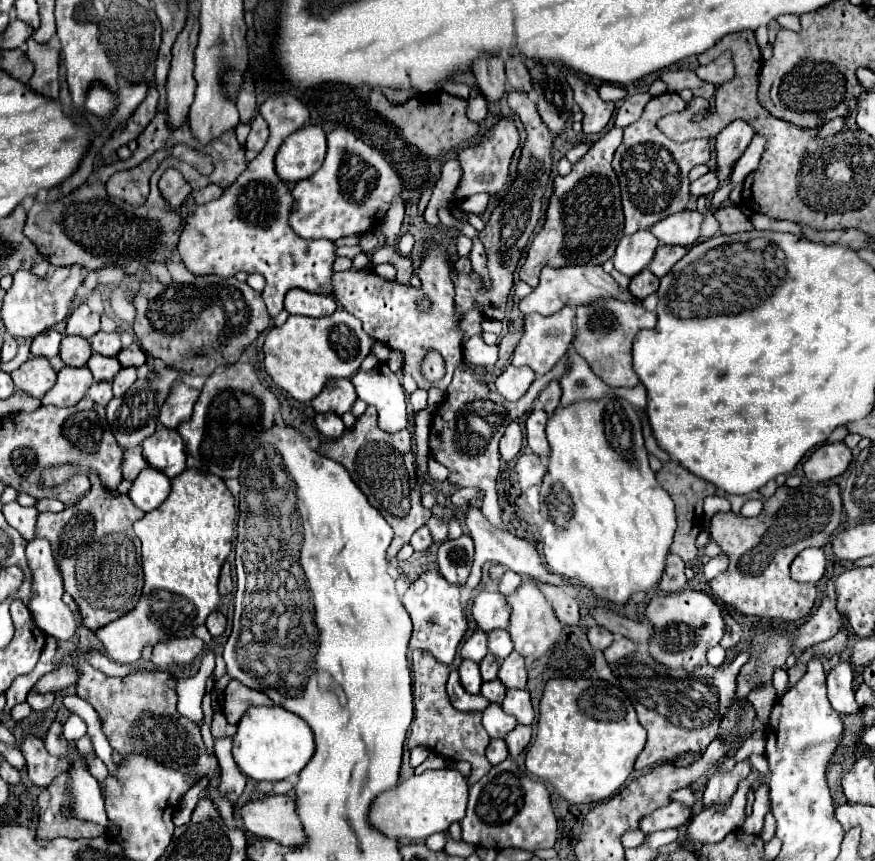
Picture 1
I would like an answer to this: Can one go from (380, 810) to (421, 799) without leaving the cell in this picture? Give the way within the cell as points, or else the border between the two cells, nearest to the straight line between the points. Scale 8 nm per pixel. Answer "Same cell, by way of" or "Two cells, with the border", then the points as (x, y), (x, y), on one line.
Same cell, by way of (400, 801)

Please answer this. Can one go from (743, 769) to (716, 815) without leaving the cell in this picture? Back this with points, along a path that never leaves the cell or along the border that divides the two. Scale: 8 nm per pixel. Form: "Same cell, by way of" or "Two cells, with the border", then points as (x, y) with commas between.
Two cells, with the border (704, 809), (710, 808), (713, 805), (726, 805), (738, 789), (739, 783), (748, 778), (751, 772)

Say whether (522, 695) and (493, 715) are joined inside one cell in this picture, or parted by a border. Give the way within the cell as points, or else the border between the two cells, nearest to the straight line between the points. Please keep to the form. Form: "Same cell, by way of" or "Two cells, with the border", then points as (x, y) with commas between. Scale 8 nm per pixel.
Two cells, with the border (501, 705), (506, 714), (511, 714), (512, 716), (514, 716), (514, 718), (516, 718), (516, 720), (518, 721), (518, 725)

